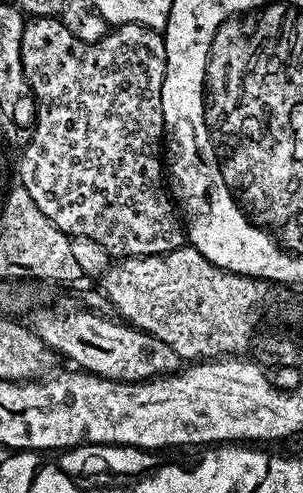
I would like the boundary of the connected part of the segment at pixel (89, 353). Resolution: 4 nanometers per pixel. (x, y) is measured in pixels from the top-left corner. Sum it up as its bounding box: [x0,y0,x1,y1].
[32,300,183,382]

